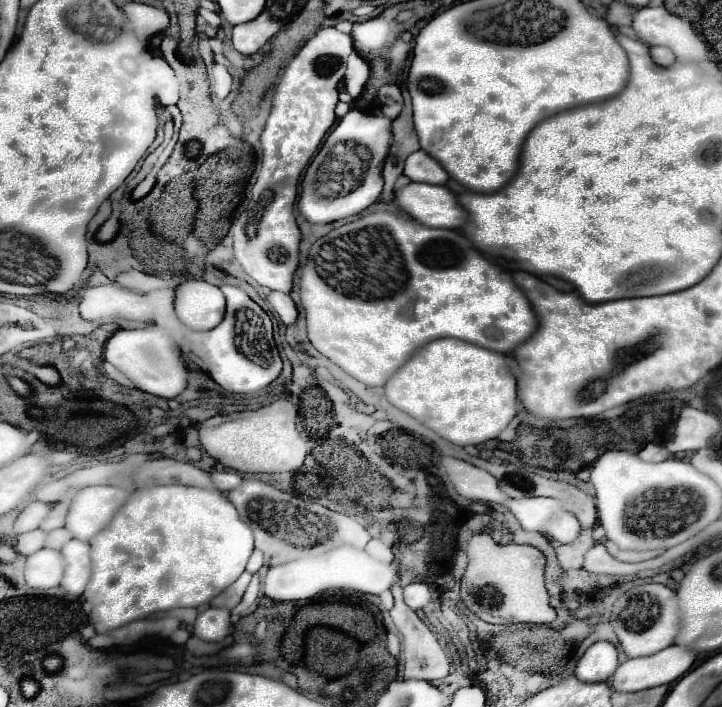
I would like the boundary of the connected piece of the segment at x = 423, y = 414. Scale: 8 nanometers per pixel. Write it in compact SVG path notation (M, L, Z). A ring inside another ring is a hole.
M440 338L426 344L422 350L414 354L414 358L410 358L410 362L406 362L406 366L402 366L402 370L398 370L398 374L394 374L394 378L390 378L390 382L386 382L384 390L392 406L410 414L444 440L458 446L478 446L486 440L498 438L498 434L510 424L510 420L520 410L516 378L508 368L506 356L458 338Z

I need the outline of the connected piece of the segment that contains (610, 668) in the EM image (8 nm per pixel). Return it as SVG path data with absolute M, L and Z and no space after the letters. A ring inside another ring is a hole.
M596 642L592 644L580 662L576 664L574 674L582 682L608 682L618 668L618 652L610 642Z

